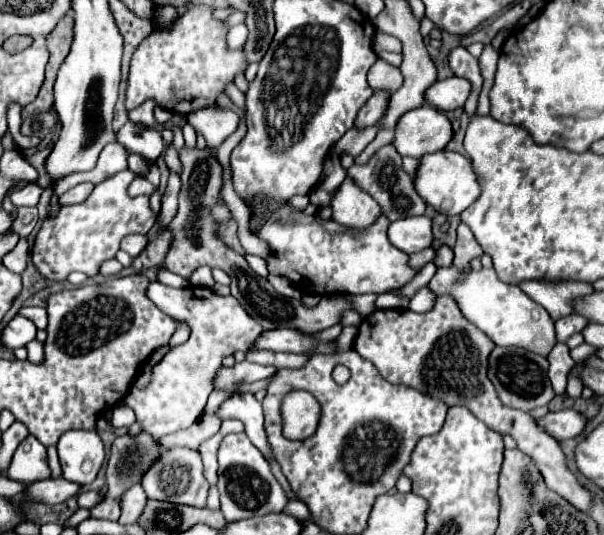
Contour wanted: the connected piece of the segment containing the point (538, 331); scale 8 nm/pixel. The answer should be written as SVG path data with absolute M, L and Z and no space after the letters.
M450 265L450 267L438 269L432 281L428 283L428 287L436 297L450 295L456 301L460 313L470 323L474 323L480 331L484 331L494 341L494 345L520 347L532 353L534 353L534 347L538 347L536 351L542 357L548 357L550 339L556 339L552 317L546 313L544 307L534 303L520 287L502 283L496 277L494 267L482 269L482 271L474 271L474 269L460 271L458 267Z

